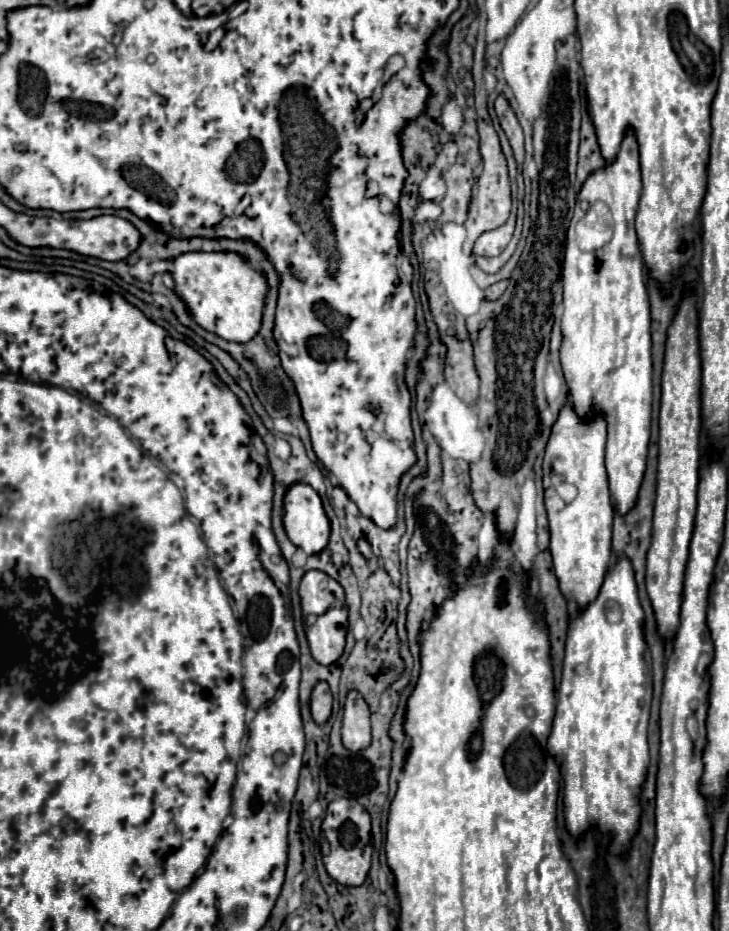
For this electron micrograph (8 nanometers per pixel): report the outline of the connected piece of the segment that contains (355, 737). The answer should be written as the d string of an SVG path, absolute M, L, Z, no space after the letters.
M350 690L344 702L344 718L342 718L342 744L352 750L364 750L370 744L370 710L364 702L362 694Z

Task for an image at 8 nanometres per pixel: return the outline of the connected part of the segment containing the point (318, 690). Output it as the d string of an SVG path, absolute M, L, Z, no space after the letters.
M318 682L312 690L310 710L316 724L324 724L332 714L332 694L328 690L328 682Z

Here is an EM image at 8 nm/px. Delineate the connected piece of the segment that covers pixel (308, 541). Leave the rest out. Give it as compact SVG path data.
M296 482L286 490L282 520L288 538L306 554L318 554L328 544L330 522L312 486Z

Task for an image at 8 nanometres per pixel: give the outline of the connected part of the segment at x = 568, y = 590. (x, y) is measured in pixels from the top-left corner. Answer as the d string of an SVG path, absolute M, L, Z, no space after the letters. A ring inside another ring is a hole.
M568 402L562 406L558 420L552 426L550 440L544 456L544 486L546 486L546 510L550 518L550 552L554 570L566 598L574 598L578 606L586 606L596 598L600 582L610 566L612 554L612 498L608 490L608 474L604 466L606 444L606 420L602 414L594 418L582 418ZM552 476L560 476L578 488L578 496L566 504L552 486Z

